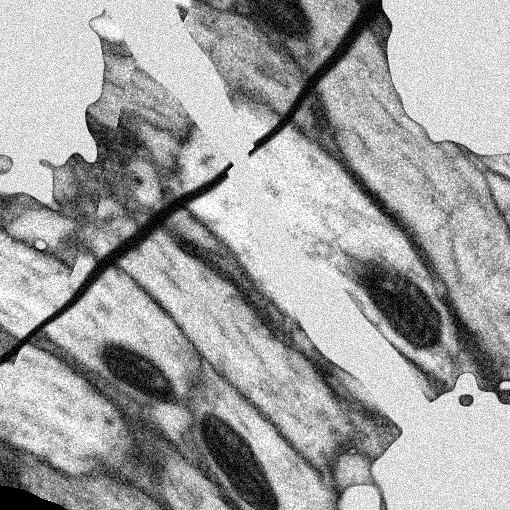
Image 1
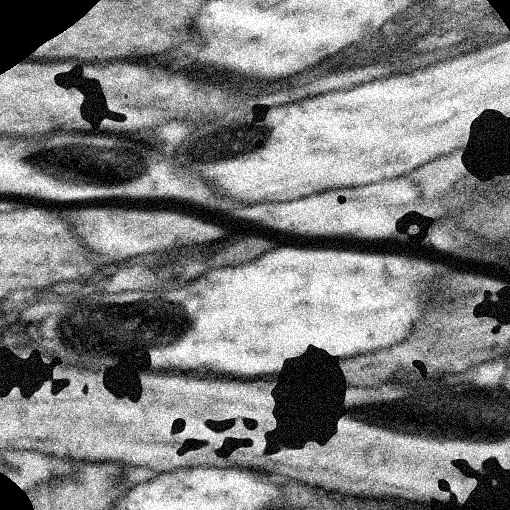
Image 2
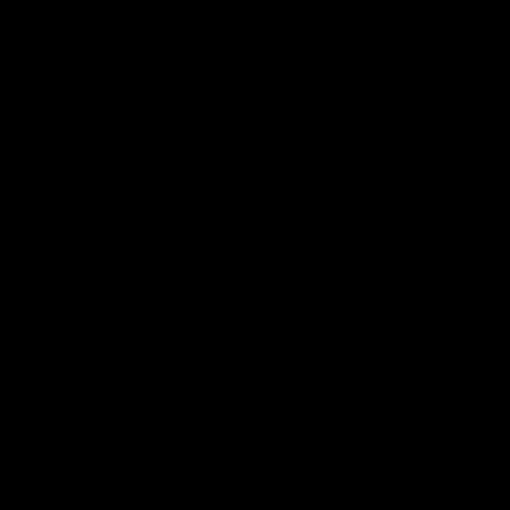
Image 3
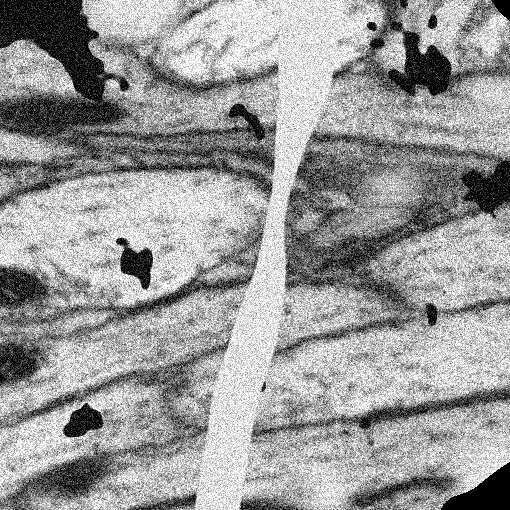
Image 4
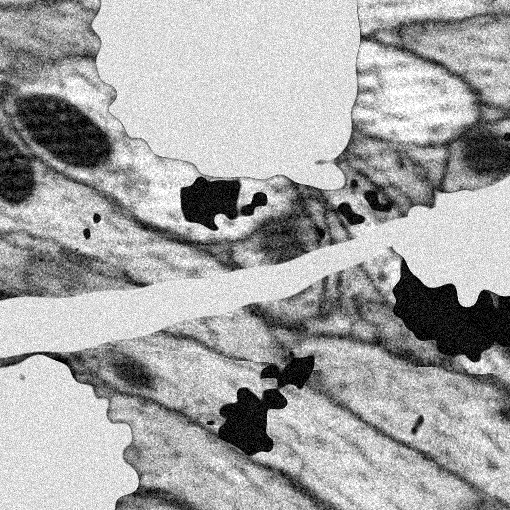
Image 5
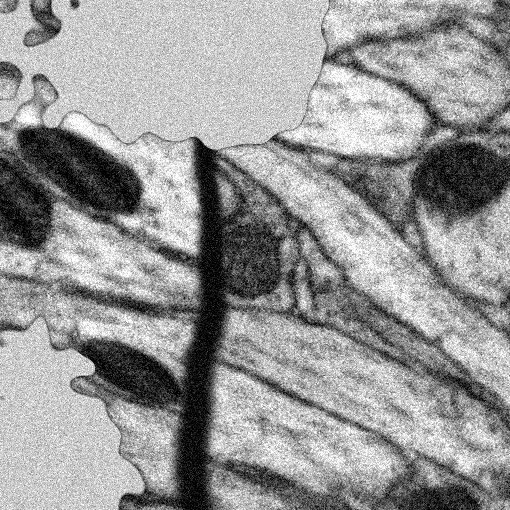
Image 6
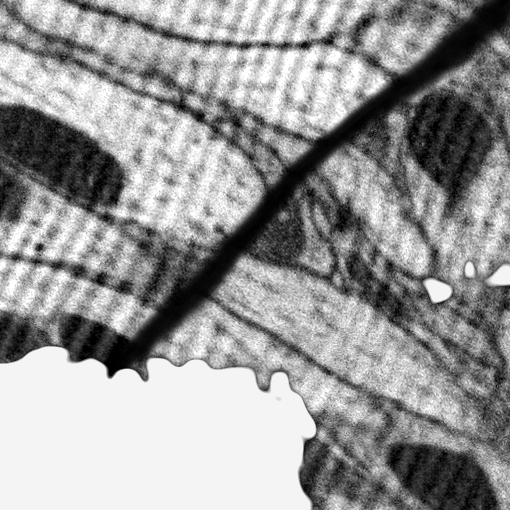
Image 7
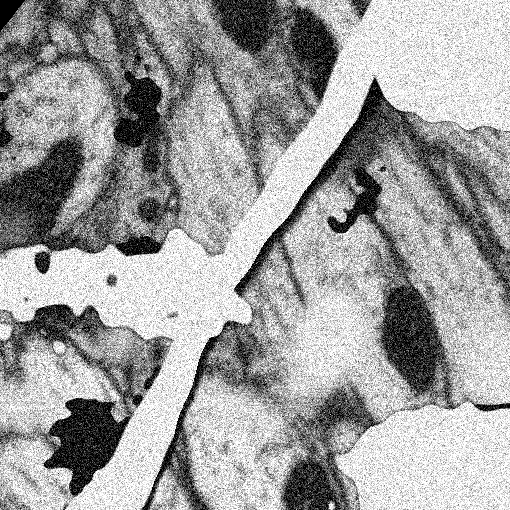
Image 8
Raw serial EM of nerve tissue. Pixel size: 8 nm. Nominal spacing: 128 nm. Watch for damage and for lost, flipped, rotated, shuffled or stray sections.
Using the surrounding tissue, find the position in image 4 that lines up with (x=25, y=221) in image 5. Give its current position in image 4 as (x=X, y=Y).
(x=45, y=394)

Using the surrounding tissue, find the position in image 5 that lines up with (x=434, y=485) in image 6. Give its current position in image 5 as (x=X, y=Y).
(x=472, y=505)

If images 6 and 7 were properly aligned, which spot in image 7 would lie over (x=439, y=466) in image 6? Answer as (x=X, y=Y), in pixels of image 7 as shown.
(x=450, y=433)

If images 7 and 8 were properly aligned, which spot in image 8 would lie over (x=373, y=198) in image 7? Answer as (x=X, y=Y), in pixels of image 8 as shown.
(x=102, y=233)

